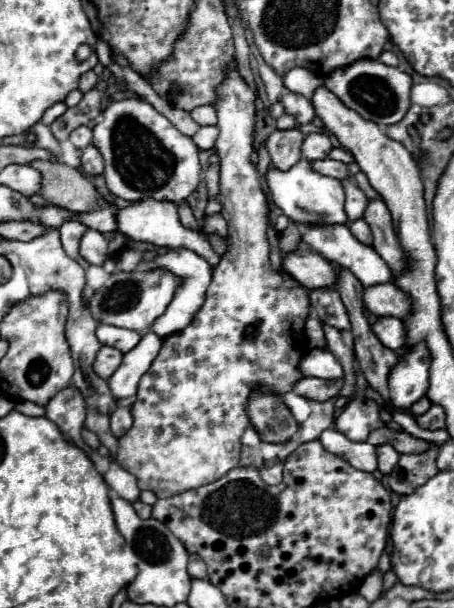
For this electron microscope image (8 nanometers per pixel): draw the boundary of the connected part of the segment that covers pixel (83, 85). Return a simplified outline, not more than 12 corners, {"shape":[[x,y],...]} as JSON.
{"shape":[[92,70],[80,76],[78,90],[86,94],[98,84]]}

